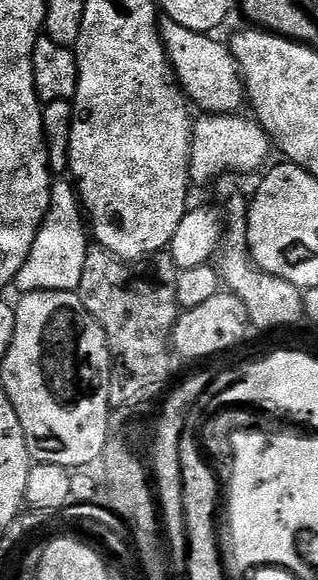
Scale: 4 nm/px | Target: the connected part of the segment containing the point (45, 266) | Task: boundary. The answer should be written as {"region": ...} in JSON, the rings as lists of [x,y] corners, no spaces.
{"region":[[[66,178],[55,179],[50,190],[48,214],[36,234],[36,240],[32,242],[32,250],[24,266],[20,266],[20,274],[16,281],[16,288],[19,288],[17,291],[22,294],[77,292],[80,278],[84,274],[84,258],[90,247],[92,244],[88,239],[88,224],[73,183]]]}

